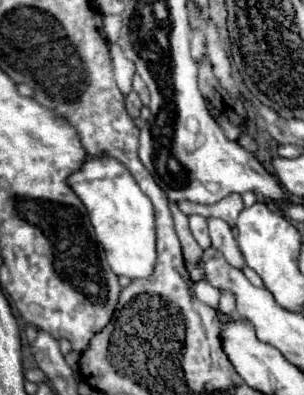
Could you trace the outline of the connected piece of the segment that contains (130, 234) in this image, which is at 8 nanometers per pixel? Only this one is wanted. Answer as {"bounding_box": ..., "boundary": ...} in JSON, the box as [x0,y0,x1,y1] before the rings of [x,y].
{"bounding_box":[68,158,156,280],"boundary":[[[88,158],[86,164],[82,166],[82,170],[78,170],[78,172],[74,172],[74,176],[70,176],[68,184],[74,188],[78,198],[86,204],[90,222],[92,222],[92,226],[96,230],[96,236],[98,236],[98,240],[100,240],[100,244],[106,252],[106,258],[108,258],[108,264],[110,264],[112,272],[116,276],[128,276],[130,280],[148,278],[154,270],[154,264],[156,264],[154,210],[152,210],[150,198],[138,188],[138,184],[134,184],[134,178],[130,176],[130,172],[126,172],[126,168],[122,164],[118,164],[116,160]]]}

